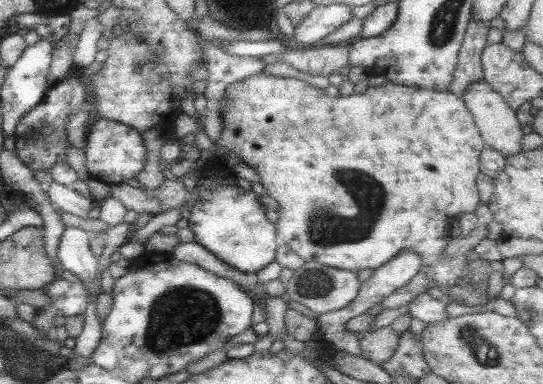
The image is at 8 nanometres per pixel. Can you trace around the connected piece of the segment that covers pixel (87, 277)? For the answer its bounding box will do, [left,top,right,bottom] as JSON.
[57,226,99,291]

